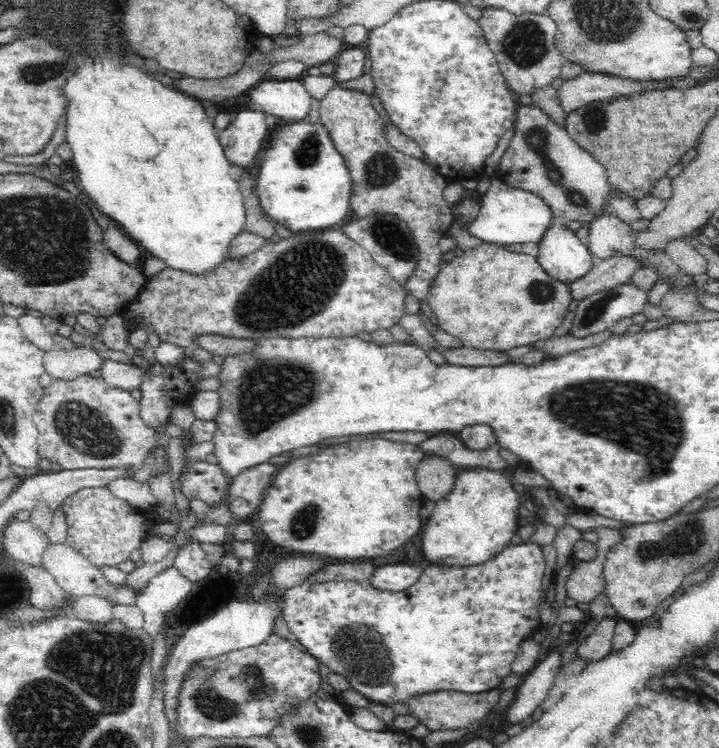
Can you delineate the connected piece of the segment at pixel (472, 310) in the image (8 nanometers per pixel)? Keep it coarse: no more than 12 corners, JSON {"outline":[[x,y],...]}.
{"outline":[[522,252],[440,262],[426,300],[462,346],[554,337],[574,300]]}

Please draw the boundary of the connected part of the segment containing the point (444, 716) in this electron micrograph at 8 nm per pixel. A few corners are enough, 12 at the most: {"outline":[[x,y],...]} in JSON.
{"outline":[[443,689],[409,697],[408,713],[430,731],[486,716],[502,690]]}

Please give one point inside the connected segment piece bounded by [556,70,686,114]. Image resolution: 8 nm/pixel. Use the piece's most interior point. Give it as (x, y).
(574, 92)

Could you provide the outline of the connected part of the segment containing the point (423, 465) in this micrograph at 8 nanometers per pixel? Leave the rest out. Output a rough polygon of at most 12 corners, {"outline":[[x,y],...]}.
{"outline":[[426,455],[415,472],[422,498],[448,494],[456,470],[452,461]]}

